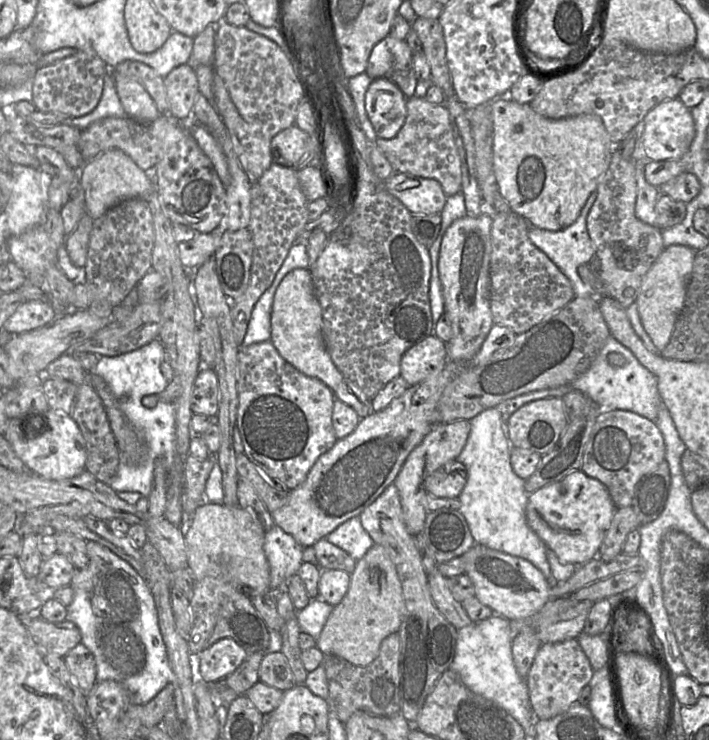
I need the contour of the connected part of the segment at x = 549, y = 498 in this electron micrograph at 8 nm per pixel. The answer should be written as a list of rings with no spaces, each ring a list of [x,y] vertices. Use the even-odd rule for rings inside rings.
[[[575,470],[562,480],[546,485],[529,494],[526,518],[529,527],[556,553],[560,561],[580,566],[598,556],[604,534],[616,506],[606,486]]]

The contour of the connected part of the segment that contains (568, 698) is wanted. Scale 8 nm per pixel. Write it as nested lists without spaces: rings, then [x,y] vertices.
[[[577,639],[542,644],[526,678],[531,707],[538,719],[548,720],[567,710],[579,700],[594,670]]]

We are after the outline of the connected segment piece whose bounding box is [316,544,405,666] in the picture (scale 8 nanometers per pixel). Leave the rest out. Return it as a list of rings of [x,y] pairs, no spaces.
[[[374,544],[365,556],[357,561],[351,573],[349,589],[341,602],[333,608],[317,640],[316,648],[325,656],[336,656],[356,666],[368,666],[377,658],[382,641],[399,631],[404,616],[405,602],[395,565],[386,549]]]

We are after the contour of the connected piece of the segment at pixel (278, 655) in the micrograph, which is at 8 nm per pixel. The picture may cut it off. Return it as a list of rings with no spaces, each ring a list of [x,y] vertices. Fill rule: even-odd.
[[[267,651],[259,668],[259,681],[282,692],[296,683],[286,656],[281,651]]]

